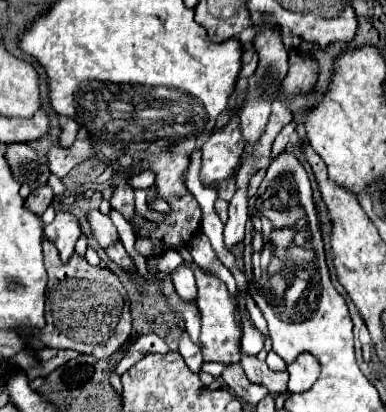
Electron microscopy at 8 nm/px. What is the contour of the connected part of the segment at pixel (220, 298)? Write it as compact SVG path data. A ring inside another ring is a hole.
M190 263L190 267L196 271L196 283L198 283L198 311L200 311L200 347L204 363L238 363L240 361L240 329L234 321L236 305L228 295L226 285L218 277L210 277L204 271L198 269L198 265Z

